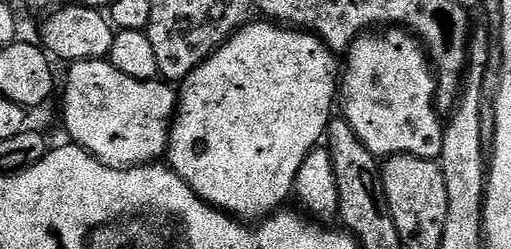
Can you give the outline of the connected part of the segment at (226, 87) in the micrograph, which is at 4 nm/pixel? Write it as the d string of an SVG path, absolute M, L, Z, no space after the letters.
M263 20L243 26L224 47L212 54L194 72L190 72L190 76L185 78L179 87L171 136L171 141L174 143L174 154L176 150L176 163L174 163L176 173L183 174L189 180L194 180L195 192L203 202L215 206L217 210L222 210L226 214L231 214L233 218L263 220L277 213L287 203L284 201L293 197L296 189L296 177L306 156L321 145L322 139L328 133L328 123L334 117L332 106L334 110L338 102L338 83L342 78L342 62L341 59L339 62L336 58L339 58L337 51L329 48L321 38L308 33L307 30L297 30L284 24Z

